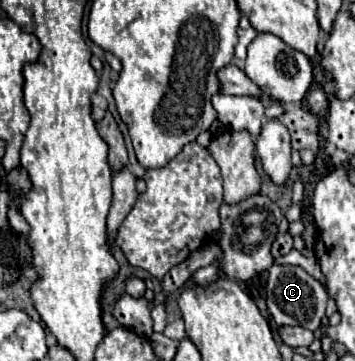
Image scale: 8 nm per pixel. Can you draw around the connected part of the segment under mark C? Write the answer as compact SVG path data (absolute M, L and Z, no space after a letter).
M273 263L269 269L269 279L265 287L265 301L267 309L277 325L301 325L309 331L319 329L321 319L325 315L327 305L327 291L325 287L313 279L303 267L299 265L279 265Z

